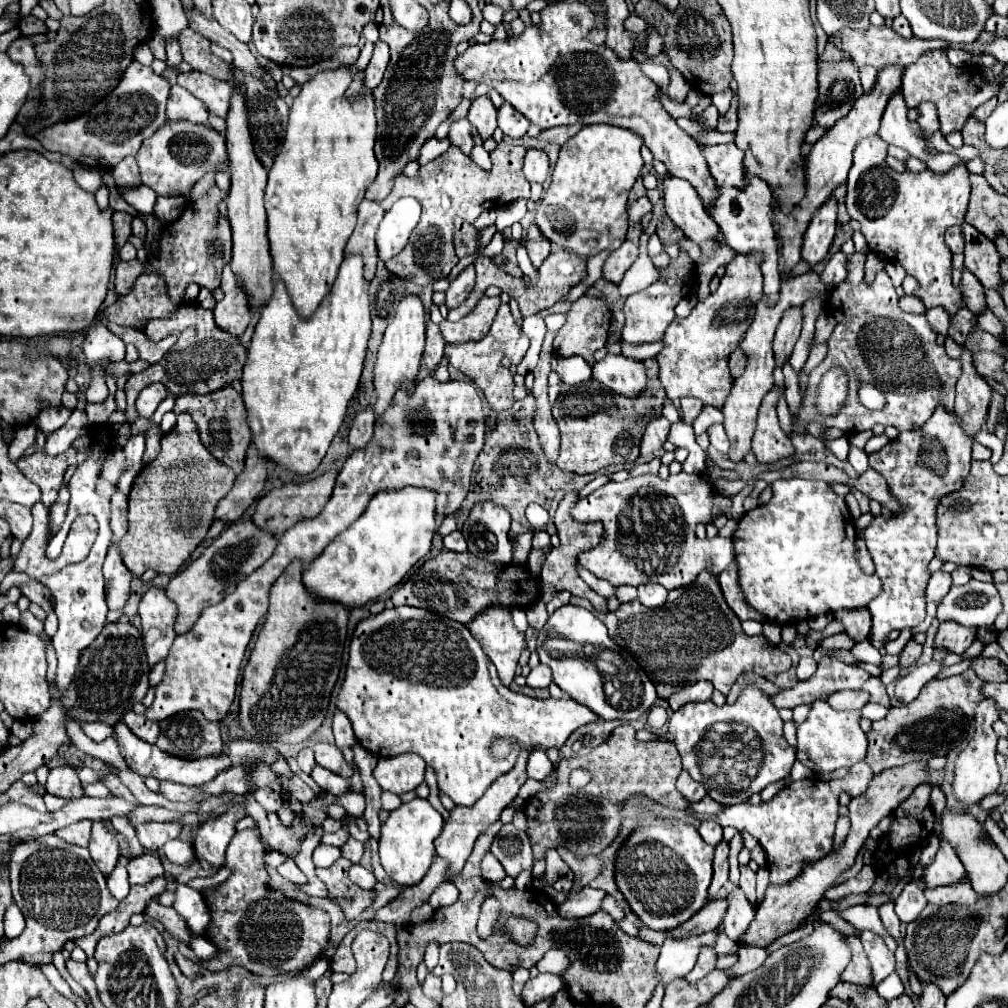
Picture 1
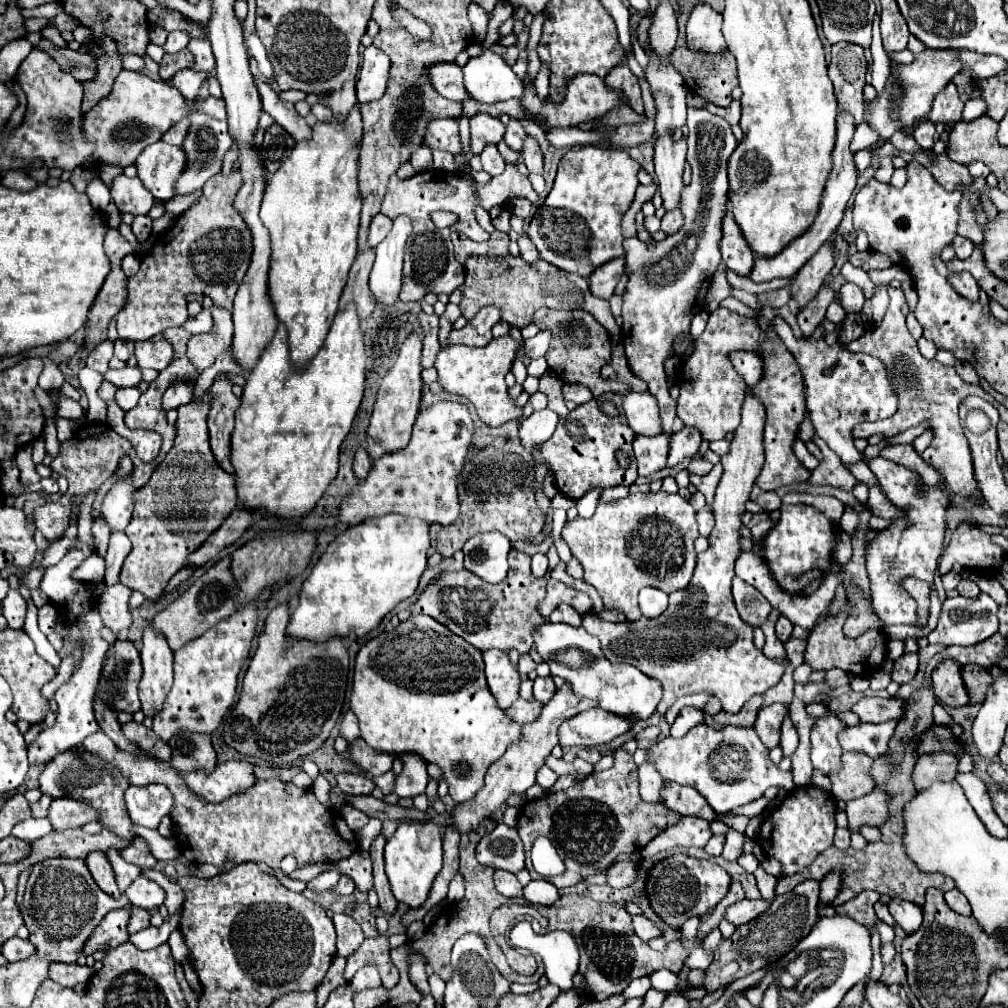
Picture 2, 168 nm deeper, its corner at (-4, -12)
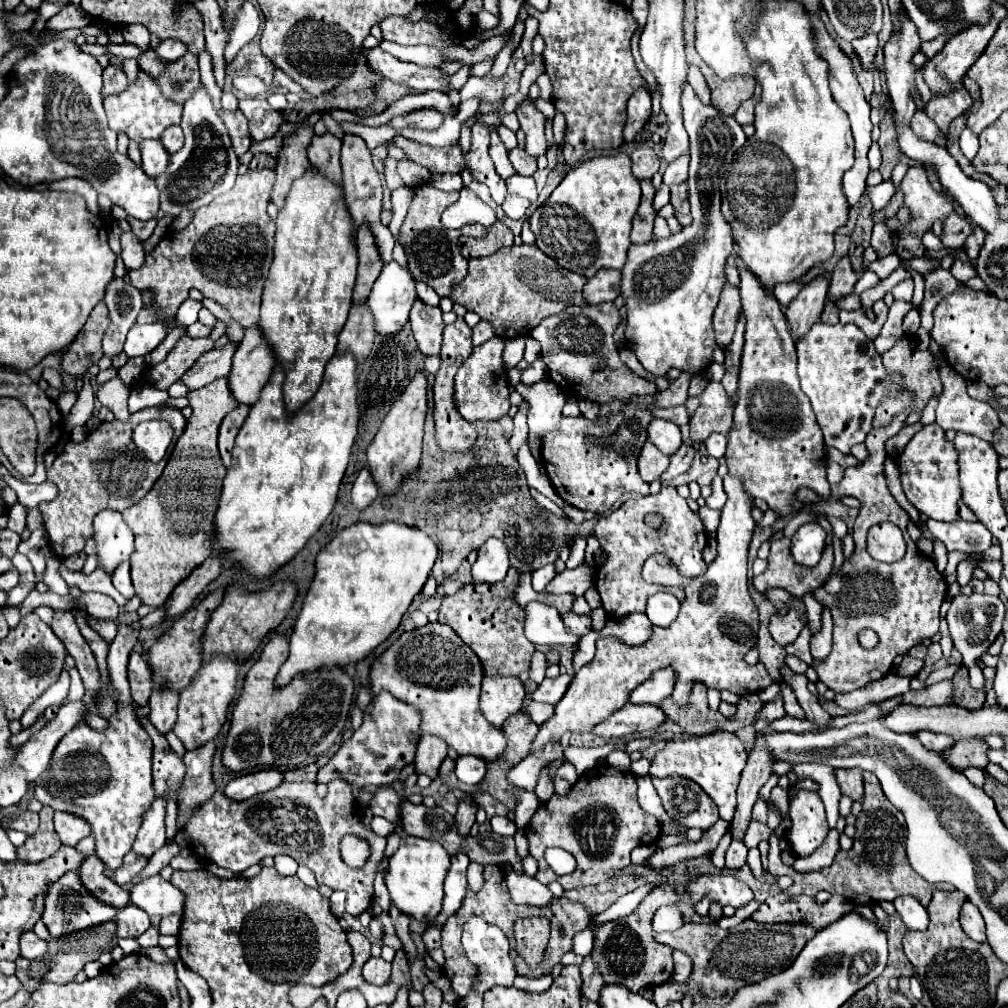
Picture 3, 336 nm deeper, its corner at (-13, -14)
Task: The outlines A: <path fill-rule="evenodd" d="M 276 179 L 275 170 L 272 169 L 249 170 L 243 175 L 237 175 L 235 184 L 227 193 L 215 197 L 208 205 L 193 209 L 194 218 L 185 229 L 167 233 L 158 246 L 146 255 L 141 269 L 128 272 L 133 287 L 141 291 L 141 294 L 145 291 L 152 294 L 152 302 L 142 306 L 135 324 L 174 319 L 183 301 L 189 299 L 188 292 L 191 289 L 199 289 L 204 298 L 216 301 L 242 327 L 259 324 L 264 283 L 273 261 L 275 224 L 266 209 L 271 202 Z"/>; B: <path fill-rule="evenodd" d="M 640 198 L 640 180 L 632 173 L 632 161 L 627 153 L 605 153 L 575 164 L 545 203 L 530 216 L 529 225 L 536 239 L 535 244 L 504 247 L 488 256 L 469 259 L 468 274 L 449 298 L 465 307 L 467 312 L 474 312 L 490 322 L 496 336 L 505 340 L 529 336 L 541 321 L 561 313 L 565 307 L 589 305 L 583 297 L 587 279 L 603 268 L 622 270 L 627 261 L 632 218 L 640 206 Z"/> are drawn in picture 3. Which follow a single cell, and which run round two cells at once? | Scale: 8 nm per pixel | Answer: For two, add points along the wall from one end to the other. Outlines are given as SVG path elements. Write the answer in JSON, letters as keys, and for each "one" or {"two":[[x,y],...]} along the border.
{"A":"one","B":{"two":[[534,244],[567,270],[583,274],[587,278]]}}

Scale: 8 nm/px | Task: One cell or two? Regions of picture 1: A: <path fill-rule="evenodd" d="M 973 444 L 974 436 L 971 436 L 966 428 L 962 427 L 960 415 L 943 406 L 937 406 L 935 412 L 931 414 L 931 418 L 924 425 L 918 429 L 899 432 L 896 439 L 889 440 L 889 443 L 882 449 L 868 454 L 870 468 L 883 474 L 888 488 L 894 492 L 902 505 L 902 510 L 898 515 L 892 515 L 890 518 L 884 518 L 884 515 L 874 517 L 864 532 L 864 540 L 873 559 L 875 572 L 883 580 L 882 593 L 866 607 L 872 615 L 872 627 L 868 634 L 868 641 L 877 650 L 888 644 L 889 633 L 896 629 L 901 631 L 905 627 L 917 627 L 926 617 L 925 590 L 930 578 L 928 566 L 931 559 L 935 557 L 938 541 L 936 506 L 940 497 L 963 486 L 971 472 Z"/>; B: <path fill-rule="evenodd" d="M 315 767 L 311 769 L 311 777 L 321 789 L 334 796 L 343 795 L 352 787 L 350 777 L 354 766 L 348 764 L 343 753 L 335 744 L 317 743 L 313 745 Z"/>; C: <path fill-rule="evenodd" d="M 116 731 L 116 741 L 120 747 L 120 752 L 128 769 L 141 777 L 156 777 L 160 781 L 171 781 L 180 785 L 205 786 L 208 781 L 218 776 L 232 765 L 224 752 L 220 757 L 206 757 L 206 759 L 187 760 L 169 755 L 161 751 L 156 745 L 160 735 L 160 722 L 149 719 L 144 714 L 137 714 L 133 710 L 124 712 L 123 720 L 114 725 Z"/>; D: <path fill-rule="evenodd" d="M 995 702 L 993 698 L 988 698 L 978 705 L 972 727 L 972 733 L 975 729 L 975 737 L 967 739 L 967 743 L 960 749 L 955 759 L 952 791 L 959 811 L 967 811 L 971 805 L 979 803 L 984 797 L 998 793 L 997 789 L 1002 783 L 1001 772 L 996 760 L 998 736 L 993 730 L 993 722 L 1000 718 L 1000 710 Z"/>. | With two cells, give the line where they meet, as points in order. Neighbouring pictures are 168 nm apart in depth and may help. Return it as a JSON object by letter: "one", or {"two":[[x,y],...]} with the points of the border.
{"A":"one","B":{"two":[[316,765],[319,764],[349,779]]},"C":{"two":[[123,719],[126,726],[136,736],[155,744]]},"D":"one"}

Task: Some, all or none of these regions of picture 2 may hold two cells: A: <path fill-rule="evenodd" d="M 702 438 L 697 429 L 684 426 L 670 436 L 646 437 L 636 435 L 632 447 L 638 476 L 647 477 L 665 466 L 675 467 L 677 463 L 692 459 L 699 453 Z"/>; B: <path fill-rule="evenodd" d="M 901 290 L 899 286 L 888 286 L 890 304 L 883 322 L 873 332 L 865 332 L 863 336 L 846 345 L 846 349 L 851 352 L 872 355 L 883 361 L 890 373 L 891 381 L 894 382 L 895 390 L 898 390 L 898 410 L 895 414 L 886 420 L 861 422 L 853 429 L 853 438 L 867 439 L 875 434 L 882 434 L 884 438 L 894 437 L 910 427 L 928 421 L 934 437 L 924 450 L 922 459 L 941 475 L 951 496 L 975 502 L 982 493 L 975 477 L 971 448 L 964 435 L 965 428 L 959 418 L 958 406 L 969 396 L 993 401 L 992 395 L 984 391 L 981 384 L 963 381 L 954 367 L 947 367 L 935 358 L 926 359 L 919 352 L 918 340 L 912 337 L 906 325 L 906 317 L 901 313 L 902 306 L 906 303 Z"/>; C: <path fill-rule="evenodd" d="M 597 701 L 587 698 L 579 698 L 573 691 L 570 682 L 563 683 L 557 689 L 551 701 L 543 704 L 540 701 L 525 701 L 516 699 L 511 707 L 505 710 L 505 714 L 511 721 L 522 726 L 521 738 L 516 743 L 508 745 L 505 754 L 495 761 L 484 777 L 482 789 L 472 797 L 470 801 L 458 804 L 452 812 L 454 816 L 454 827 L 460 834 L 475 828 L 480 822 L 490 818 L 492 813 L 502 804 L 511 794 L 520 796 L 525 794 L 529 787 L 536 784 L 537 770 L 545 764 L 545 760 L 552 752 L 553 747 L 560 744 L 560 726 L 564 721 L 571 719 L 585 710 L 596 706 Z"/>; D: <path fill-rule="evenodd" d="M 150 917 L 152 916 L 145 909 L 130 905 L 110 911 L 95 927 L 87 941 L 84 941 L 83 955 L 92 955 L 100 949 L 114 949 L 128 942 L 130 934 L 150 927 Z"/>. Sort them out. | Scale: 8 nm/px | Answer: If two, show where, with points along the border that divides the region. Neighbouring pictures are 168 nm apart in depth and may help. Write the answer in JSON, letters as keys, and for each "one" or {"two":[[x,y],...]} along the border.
{"A":{"two":[[669,436],[667,451],[666,465]]},"B":"one","C":{"two":[[544,704],[541,707],[540,713],[532,721],[522,726]]},"D":{"two":[[131,906],[129,918],[125,926],[129,934]]}}

